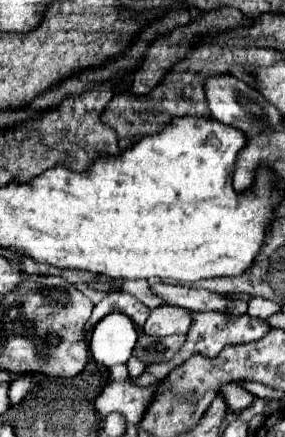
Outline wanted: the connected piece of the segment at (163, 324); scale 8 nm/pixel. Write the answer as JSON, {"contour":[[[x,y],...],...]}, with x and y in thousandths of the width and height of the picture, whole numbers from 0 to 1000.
{"contour":[[[558,700],[530,709],[502,755],[516,769],[579,773],[593,764],[649,764],[670,746],[670,709],[628,700]]]}

